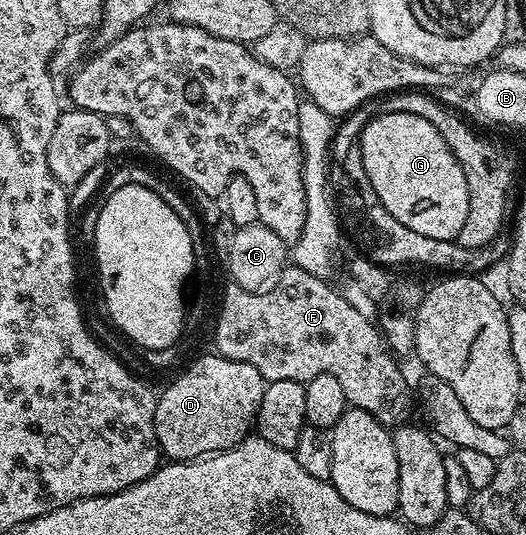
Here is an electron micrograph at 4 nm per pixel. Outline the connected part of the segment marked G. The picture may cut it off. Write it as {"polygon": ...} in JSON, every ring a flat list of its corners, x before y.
{"polygon":[[410,113,379,114,369,120,359,132,358,146,362,153,362,165,366,169,367,186,372,187,375,202,380,203,390,217,394,217,406,229,422,233,422,237,434,237,441,241,455,240,456,234,466,222,466,209,470,209,470,193,466,189,466,173,446,145,439,127,430,125,420,115]]}

